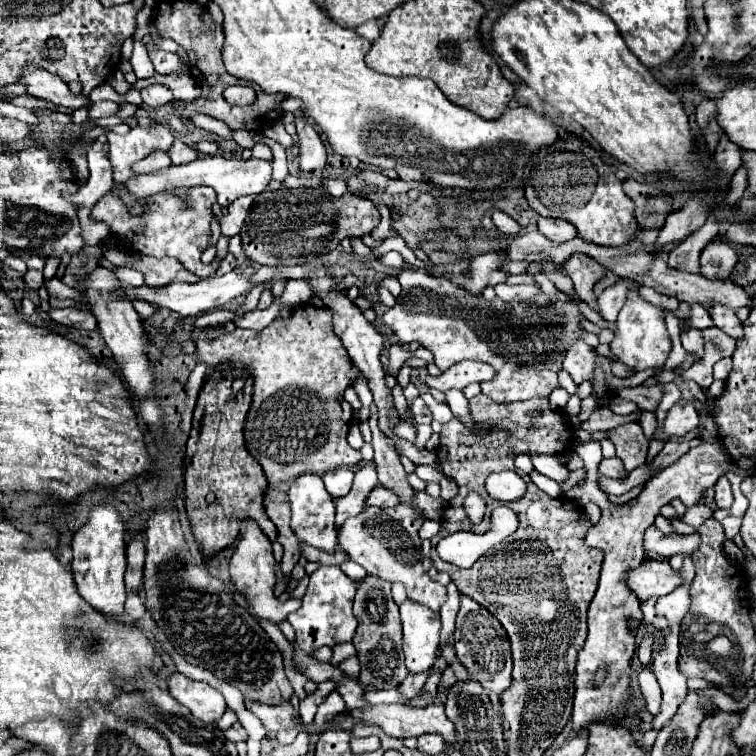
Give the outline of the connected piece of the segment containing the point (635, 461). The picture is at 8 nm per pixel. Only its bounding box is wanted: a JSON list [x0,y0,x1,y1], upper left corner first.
[597,422,649,472]

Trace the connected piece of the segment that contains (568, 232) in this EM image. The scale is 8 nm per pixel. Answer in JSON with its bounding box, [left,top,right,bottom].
[537,218,575,242]

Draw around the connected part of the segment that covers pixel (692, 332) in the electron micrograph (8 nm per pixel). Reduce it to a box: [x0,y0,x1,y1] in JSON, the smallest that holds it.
[681,328,703,360]

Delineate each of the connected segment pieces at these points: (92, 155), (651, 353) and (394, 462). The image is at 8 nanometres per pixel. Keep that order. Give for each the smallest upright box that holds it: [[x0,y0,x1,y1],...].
[[71,136,113,210],[603,290,671,394],[369,404,413,504]]

